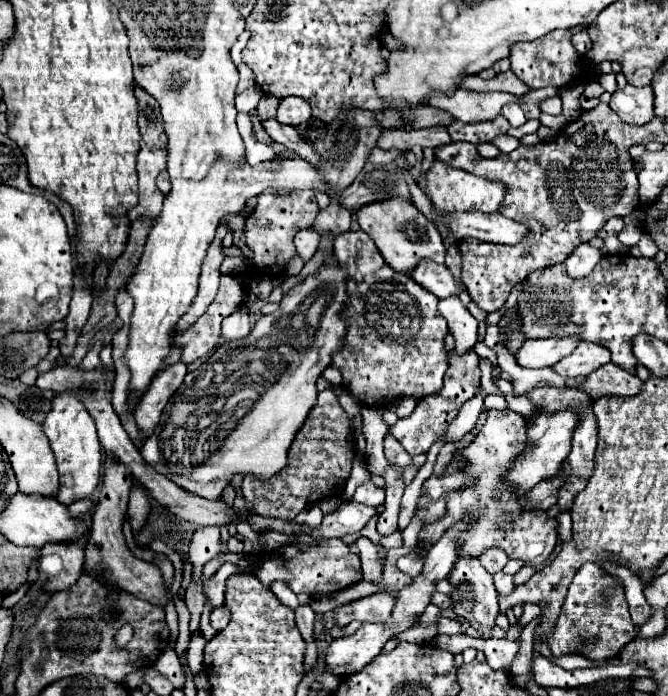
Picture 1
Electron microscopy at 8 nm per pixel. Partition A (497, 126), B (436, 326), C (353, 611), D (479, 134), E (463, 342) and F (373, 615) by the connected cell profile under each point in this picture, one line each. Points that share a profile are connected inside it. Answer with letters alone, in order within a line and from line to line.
A D
B
C F
E

